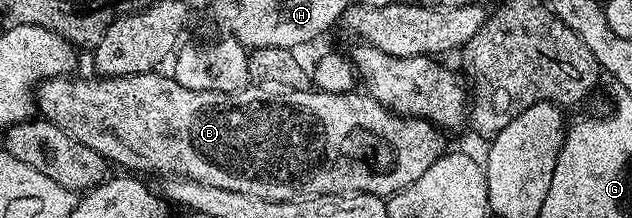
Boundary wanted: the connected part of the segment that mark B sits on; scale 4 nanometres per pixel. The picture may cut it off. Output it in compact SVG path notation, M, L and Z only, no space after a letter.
M163 71L130 73L127 77L79 76L50 77L38 86L37 109L42 120L61 127L77 143L93 147L109 163L124 165L124 170L160 169L163 175L188 177L209 183L209 187L241 191L241 195L266 201L320 193L371 193L386 199L419 181L448 148L444 130L432 121L393 113L363 91L326 93L260 81L232 93L218 93L181 87Z

